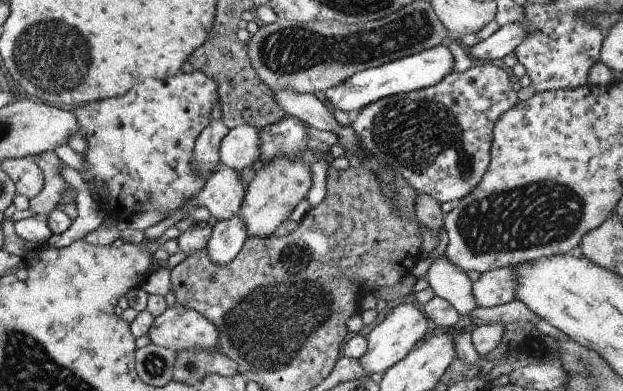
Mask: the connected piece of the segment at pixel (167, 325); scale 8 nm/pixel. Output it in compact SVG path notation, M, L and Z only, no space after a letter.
M176 302L154 317L146 335L151 345L174 352L183 349L219 352L215 327L200 314Z

